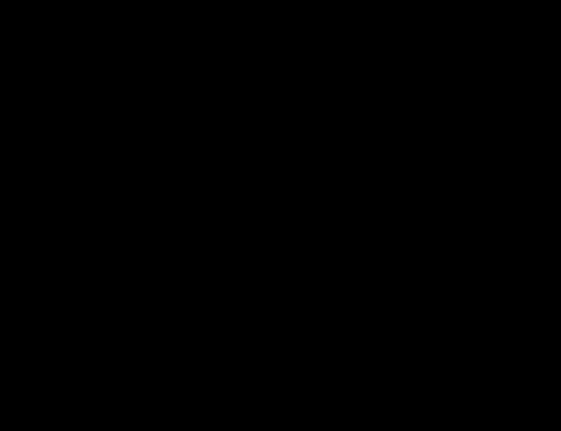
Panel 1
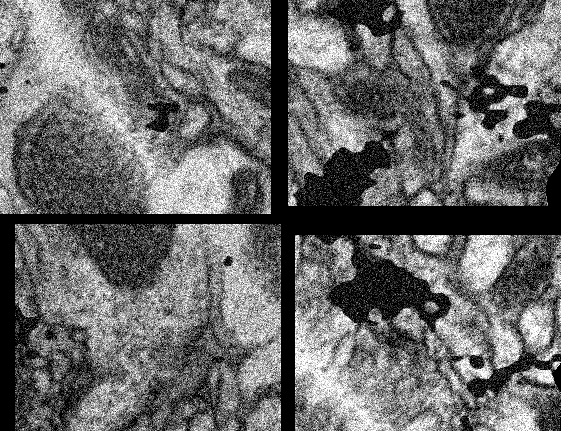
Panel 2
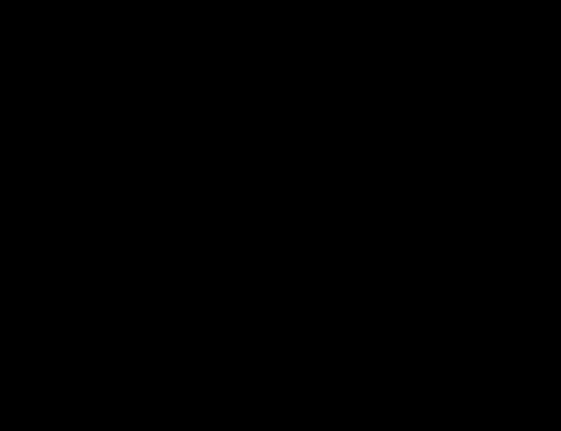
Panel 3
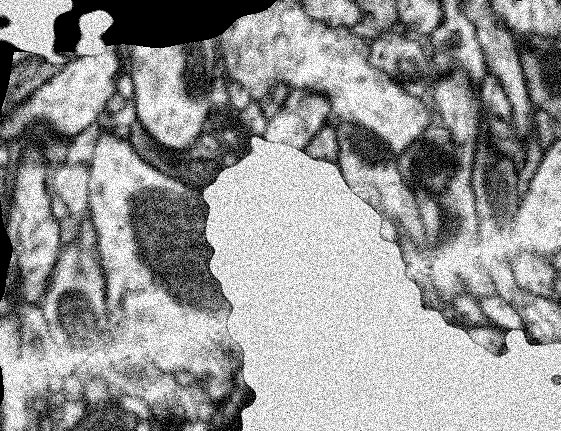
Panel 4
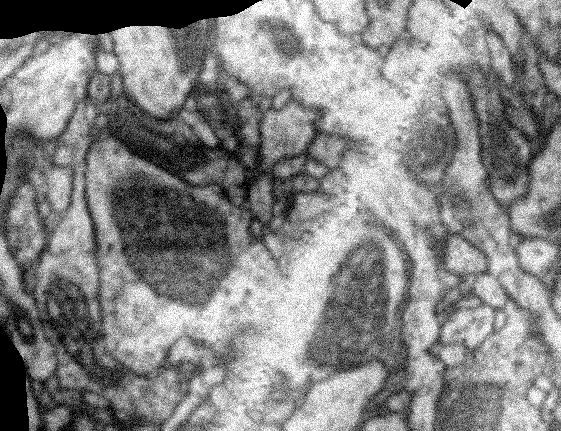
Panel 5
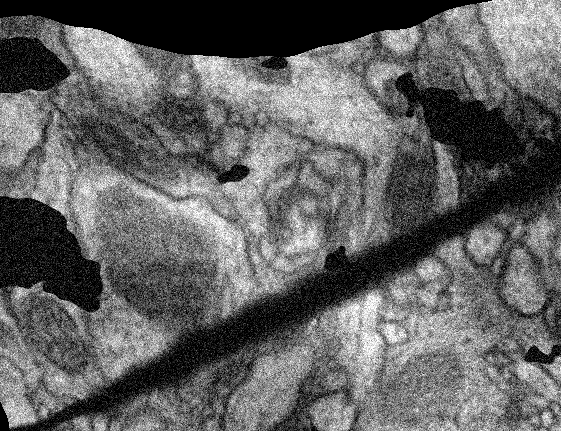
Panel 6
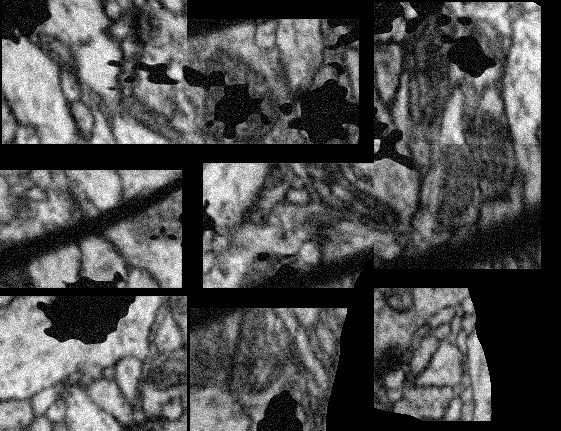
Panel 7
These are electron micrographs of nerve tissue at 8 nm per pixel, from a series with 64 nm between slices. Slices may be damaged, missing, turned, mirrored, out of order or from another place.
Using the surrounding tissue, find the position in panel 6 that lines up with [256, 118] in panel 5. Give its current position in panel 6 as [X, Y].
[238, 133]

